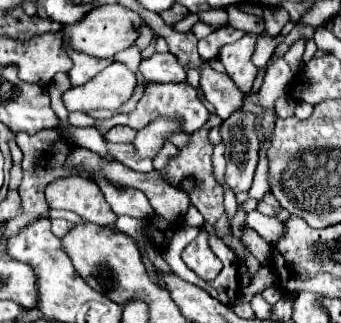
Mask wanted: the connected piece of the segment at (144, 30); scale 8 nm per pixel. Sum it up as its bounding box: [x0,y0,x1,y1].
[134,24,154,50]

